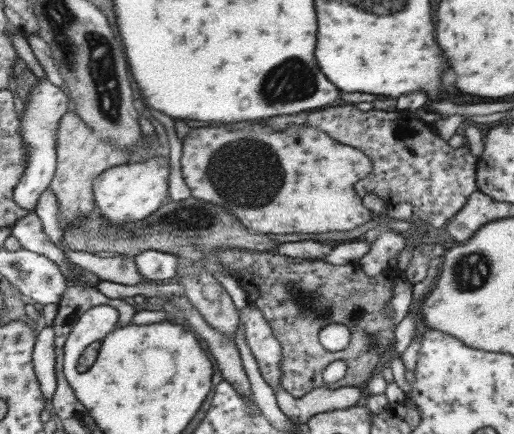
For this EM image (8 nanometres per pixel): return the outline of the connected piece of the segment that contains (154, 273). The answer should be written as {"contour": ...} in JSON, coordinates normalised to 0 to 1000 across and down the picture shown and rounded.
{"contour":[[[282,576],[257,592],[265,624],[288,650],[337,638],[344,594],[309,576]]]}

